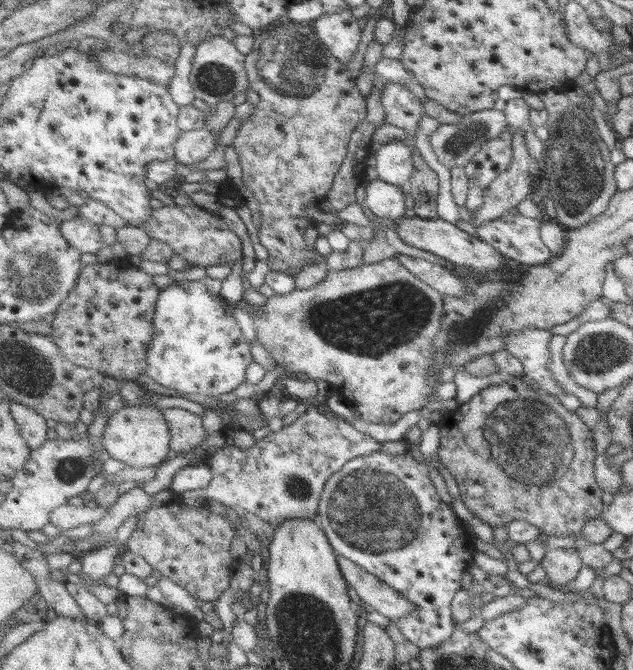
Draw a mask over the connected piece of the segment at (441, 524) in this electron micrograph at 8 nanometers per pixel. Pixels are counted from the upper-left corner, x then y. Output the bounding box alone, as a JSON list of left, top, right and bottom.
[318,452,478,650]

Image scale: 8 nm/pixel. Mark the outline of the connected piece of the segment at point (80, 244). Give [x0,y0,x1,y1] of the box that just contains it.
[61,216,107,254]

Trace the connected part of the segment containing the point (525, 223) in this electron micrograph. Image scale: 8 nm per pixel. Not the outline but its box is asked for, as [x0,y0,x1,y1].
[477,212,554,266]

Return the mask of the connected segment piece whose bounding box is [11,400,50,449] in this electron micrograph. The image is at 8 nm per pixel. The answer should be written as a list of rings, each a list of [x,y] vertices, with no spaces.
[[[12,400],[11,410],[16,422],[20,424],[23,436],[33,449],[42,448],[48,443],[50,426],[48,426],[48,419],[44,415],[14,400]]]

